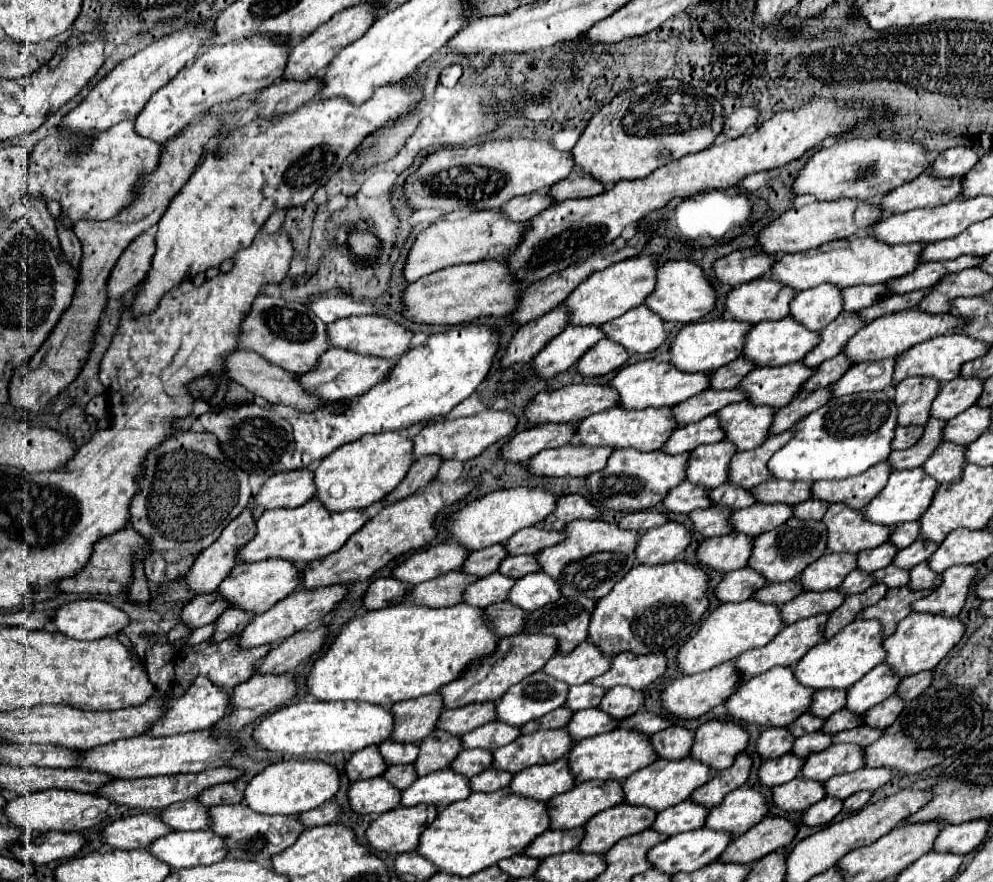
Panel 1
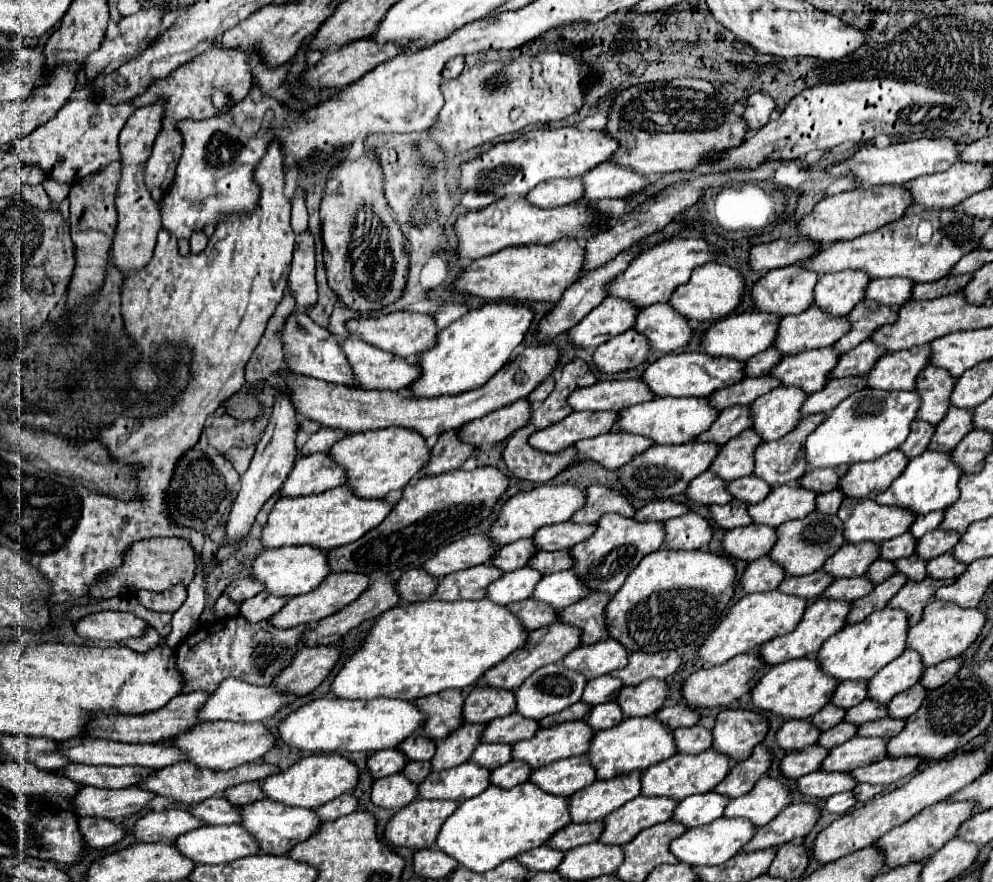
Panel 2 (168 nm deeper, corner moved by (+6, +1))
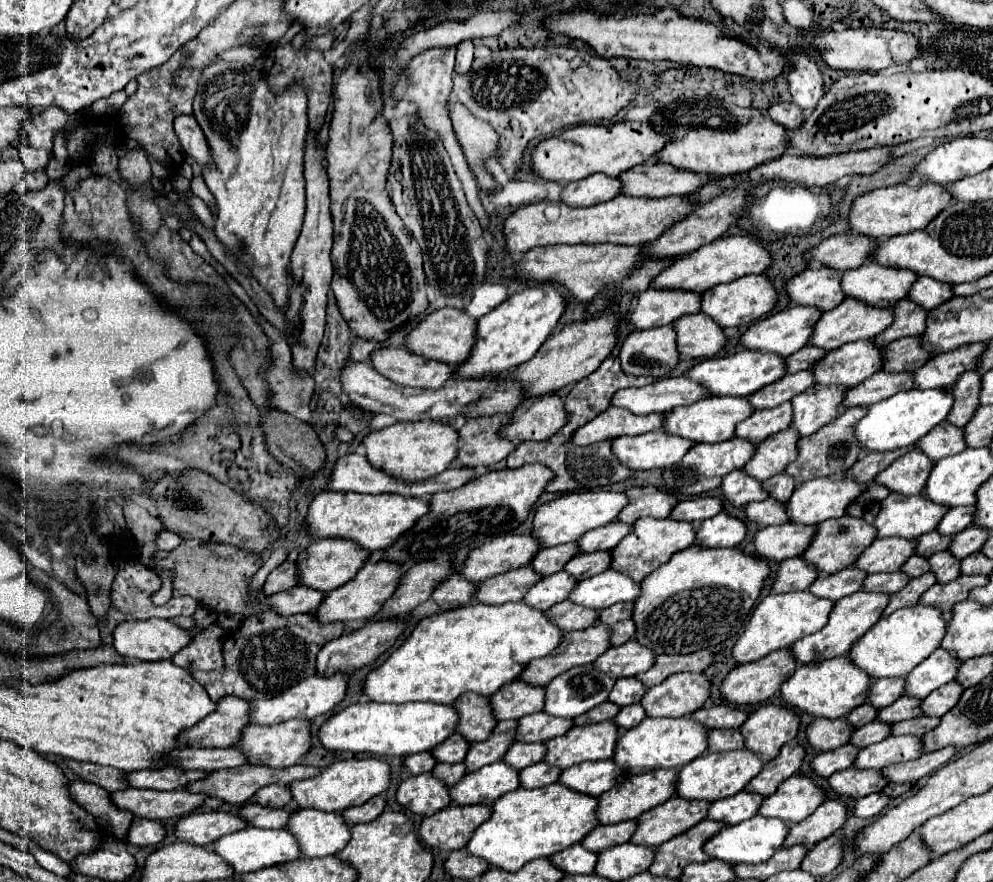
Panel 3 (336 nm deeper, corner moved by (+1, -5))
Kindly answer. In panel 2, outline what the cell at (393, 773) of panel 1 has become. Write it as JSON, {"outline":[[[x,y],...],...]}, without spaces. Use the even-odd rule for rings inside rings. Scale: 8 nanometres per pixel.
{"outline":[[[410,762],[410,764],[406,764],[406,768],[402,772],[412,782],[422,782],[422,778],[426,778],[432,772],[432,764],[430,762]]]}

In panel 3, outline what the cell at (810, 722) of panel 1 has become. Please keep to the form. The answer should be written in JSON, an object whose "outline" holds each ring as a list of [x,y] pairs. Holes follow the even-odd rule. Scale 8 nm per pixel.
{"outline":[[[861,704],[859,708],[853,708],[853,710],[845,716],[845,720],[847,720],[853,728],[861,728],[863,724],[867,724],[867,722],[871,722],[871,720],[875,718],[875,712],[877,712],[877,708],[867,706],[867,704]]]}

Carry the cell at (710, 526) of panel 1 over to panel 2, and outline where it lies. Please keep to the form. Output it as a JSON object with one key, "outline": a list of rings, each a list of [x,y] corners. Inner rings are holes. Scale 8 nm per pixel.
{"outline":[[[732,500],[724,506],[710,506],[710,518],[716,526],[726,530],[752,524],[752,518],[748,514],[748,504],[742,500]]]}

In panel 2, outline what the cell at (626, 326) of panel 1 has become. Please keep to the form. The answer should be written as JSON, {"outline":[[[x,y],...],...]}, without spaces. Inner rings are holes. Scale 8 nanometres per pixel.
{"outline":[[[652,304],[640,310],[636,328],[638,332],[648,334],[646,338],[650,338],[652,350],[660,352],[672,352],[688,346],[694,334],[688,318],[678,314],[670,304]]]}

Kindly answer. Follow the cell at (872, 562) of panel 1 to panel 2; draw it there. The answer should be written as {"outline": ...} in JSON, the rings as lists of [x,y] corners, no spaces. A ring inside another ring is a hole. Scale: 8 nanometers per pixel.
{"outline":[[[902,534],[898,538],[890,538],[886,542],[880,544],[880,558],[884,560],[898,560],[898,558],[906,558],[906,556],[912,556],[914,550],[916,550],[916,538],[912,534]]]}

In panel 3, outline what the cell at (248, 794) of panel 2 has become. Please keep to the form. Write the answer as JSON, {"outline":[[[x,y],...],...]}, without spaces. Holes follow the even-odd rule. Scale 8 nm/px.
{"outline":[[[265,786],[259,794],[253,796],[253,802],[259,806],[271,806],[271,808],[285,808],[291,802],[289,786]]]}

